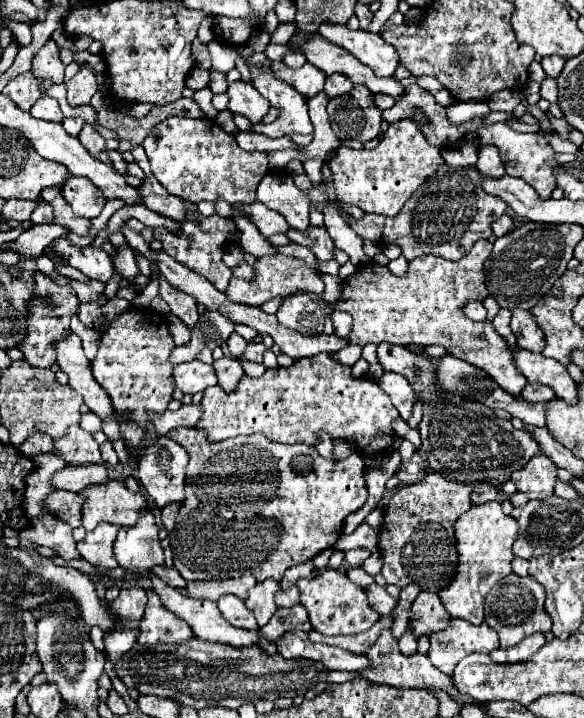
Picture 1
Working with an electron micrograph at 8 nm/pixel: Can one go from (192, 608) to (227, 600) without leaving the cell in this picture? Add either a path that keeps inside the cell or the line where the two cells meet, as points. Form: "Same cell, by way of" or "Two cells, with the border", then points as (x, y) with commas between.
Two cells, with the border (217, 602), (220, 613), (230, 625), (240, 629), (247, 629), (248, 631), (258, 631)

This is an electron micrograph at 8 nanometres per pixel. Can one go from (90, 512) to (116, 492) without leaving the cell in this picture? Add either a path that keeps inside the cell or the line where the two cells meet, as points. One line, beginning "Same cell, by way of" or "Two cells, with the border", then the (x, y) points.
Same cell, by way of (104, 503)

